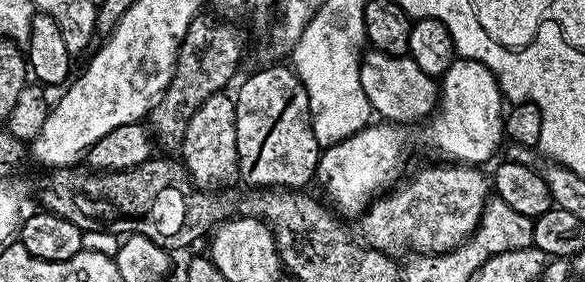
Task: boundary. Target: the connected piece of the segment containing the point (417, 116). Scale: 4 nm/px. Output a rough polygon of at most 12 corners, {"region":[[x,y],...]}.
{"region":[[366,51],[361,81],[385,122],[424,121],[438,81],[409,55]]}

